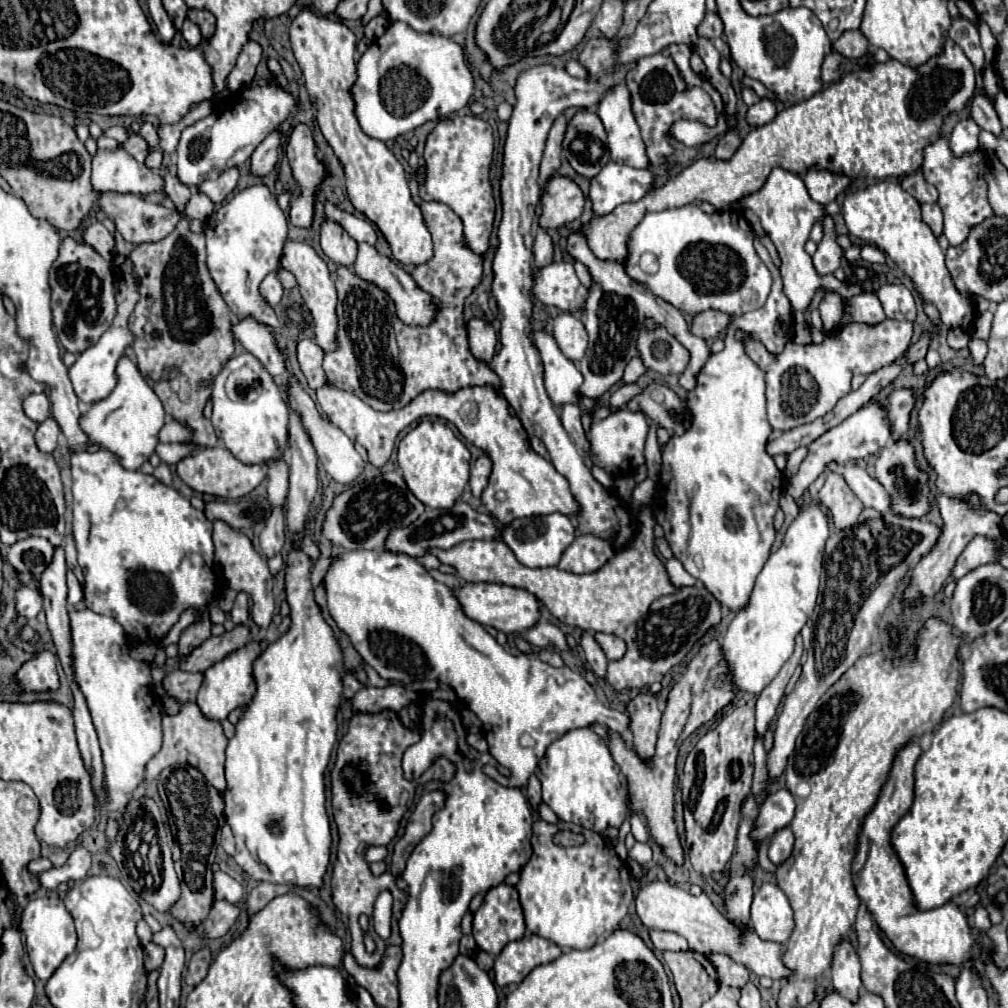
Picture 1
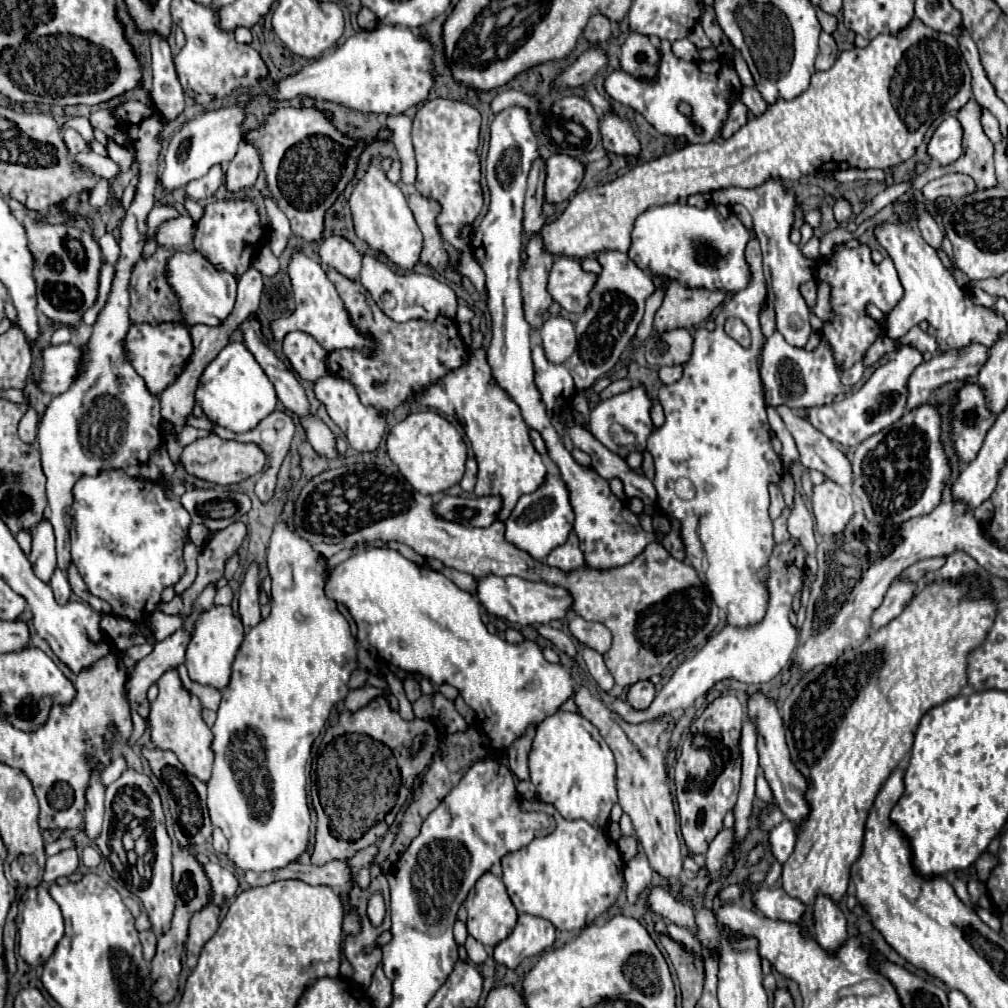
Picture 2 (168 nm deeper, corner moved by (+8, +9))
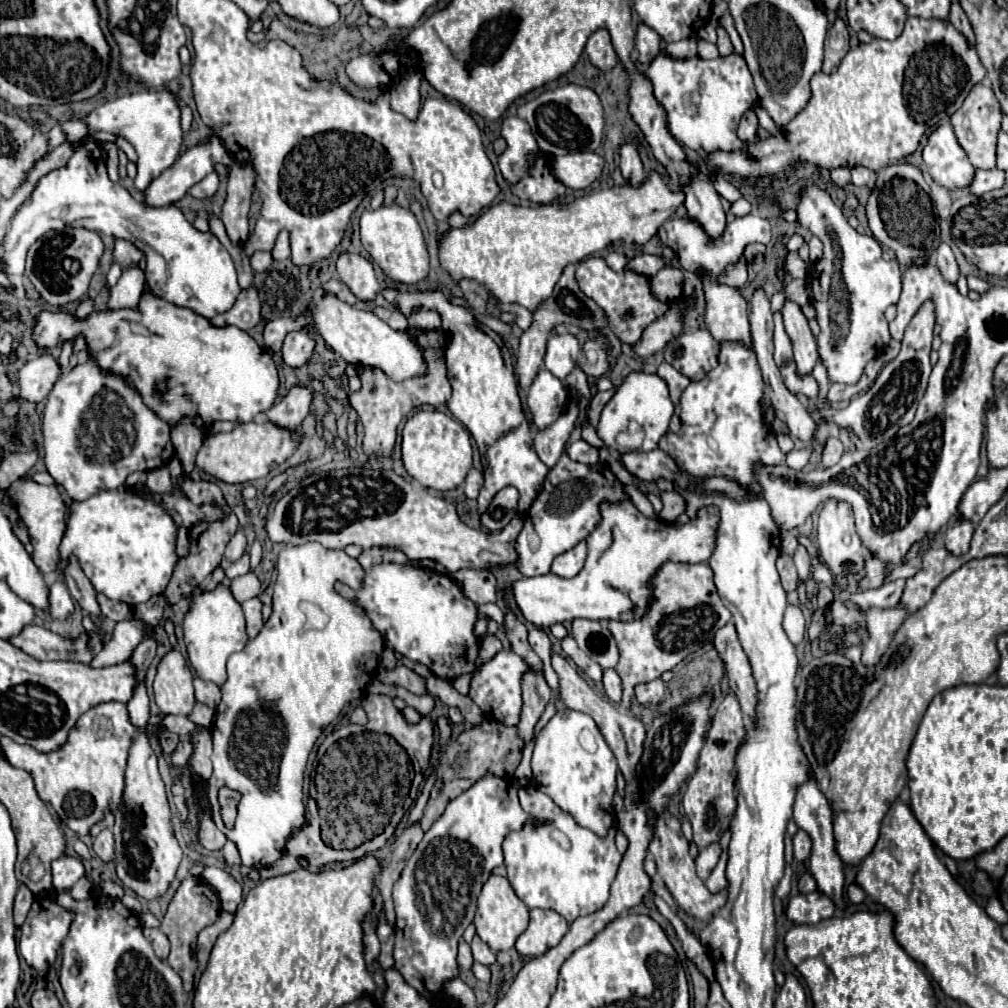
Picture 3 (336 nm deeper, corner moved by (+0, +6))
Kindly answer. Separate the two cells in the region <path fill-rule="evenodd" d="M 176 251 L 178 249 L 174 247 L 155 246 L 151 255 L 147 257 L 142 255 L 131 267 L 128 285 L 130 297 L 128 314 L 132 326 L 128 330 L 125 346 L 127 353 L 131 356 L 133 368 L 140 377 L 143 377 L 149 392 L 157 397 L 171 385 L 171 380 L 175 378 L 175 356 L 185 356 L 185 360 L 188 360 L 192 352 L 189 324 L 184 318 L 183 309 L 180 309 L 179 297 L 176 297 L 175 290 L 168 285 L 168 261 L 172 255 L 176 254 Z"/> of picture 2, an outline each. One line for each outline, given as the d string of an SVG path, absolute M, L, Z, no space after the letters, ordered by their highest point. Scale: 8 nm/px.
M155 246L153 253L147 257L142 255L131 267L128 285L130 305L128 308L129 320L132 325L146 323L157 326L164 323L181 323L189 325L184 318L183 309L180 309L179 297L175 290L168 285L168 261L178 251L174 247Z
M146 323L134 324L128 330L125 346L131 356L133 368L143 377L151 394L159 396L171 380L175 378L175 356L185 356L188 360L192 352L192 340L189 325L181 323L164 323L150 326Z

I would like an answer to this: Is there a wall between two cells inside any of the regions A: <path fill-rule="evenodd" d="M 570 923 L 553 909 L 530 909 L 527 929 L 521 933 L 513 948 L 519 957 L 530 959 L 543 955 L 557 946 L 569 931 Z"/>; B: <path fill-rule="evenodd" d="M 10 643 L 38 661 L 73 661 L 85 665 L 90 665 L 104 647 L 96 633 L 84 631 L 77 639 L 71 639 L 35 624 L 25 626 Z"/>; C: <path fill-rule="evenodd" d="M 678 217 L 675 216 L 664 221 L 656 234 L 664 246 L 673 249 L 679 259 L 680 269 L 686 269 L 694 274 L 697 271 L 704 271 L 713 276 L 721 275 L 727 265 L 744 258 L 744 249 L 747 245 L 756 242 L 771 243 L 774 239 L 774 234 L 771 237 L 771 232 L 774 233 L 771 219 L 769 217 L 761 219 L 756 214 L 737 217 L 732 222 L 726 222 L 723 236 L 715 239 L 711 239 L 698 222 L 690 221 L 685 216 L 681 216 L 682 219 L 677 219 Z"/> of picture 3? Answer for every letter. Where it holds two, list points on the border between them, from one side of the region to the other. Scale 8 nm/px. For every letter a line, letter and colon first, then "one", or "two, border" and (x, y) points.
A: one
B: one
C: one

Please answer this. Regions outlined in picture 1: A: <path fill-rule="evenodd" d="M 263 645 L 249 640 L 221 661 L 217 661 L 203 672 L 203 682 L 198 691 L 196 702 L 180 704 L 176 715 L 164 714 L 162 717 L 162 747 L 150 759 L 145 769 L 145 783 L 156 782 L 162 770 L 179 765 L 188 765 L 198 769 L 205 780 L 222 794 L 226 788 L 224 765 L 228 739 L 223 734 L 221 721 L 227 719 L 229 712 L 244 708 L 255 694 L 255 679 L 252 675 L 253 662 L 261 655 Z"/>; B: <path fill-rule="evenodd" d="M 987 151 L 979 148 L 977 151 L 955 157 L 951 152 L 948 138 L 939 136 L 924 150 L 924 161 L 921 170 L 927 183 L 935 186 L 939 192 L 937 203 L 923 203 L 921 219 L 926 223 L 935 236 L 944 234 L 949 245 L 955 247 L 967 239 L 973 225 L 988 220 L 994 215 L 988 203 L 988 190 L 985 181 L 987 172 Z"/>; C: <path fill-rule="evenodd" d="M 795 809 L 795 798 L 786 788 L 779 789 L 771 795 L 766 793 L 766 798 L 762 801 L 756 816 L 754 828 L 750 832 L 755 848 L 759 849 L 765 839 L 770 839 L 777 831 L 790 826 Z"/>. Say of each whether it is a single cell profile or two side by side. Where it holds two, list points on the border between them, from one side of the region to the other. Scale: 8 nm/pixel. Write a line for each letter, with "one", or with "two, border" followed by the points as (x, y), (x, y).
A: two, border (196, 701), (197, 706), (202, 712), (220, 722)
B: two, border (938, 203), (943, 218), (943, 233)
C: one

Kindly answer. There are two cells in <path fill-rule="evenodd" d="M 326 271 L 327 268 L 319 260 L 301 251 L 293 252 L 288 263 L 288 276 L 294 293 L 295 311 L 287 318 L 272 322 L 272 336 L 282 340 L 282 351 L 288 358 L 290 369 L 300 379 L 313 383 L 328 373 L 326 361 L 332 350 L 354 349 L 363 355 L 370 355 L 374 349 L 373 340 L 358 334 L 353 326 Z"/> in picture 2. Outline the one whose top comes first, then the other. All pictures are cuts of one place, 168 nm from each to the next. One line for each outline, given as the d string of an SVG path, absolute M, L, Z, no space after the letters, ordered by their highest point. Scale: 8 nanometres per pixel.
M295 251L291 254L288 263L288 276L294 293L295 311L287 318L272 322L272 336L280 341L289 332L300 331L313 336L328 353L332 350L354 349L363 353L363 355L372 354L373 340L358 334L358 330L350 321L343 301L337 289L329 280L326 271L327 268L322 266L319 260L312 259L304 252Z
M293 331L282 342L282 351L288 358L289 367L300 379L315 383L328 373L328 352L313 336Z

